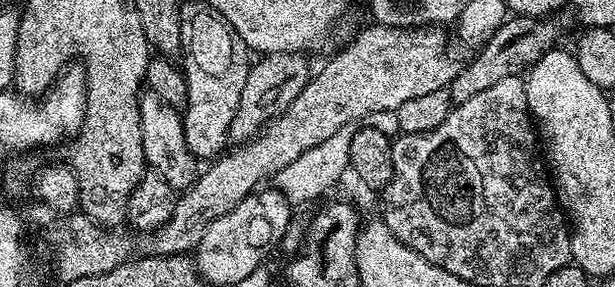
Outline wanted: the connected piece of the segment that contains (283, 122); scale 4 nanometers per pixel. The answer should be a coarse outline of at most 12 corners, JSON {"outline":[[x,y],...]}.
{"outline":[[369,24],[257,137],[213,160],[147,234],[206,227],[351,121],[448,89],[440,27]]}

